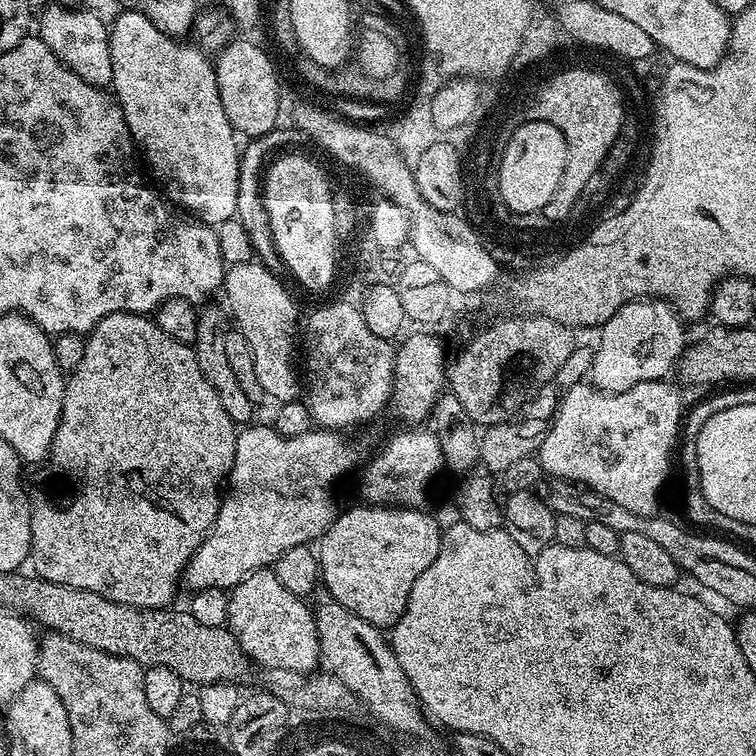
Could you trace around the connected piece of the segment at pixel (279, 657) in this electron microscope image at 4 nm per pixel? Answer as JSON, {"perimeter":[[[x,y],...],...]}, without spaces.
{"perimeter":[[[259,568],[251,572],[242,582],[228,592],[228,623],[227,627],[234,634],[238,646],[248,655],[253,665],[269,668],[273,673],[278,670],[294,671],[303,674],[315,673],[320,659],[320,639],[316,629],[316,617],[313,609],[308,608],[301,597],[290,594],[282,582],[278,582],[275,571]]]}

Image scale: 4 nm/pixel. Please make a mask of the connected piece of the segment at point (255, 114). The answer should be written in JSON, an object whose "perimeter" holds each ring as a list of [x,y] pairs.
{"perimeter":[[[239,38],[233,39],[220,49],[214,60],[218,98],[222,98],[222,110],[230,118],[230,126],[241,137],[265,136],[276,126],[276,80],[272,80],[272,68],[266,54],[257,45]]]}

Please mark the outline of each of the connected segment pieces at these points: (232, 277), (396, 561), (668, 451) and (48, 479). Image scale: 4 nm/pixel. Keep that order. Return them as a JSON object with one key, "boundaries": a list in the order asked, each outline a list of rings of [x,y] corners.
{"boundaries":[[[[252,261],[231,265],[224,275],[223,295],[226,294],[227,309],[237,326],[250,344],[254,355],[254,366],[257,371],[258,382],[262,385],[265,397],[276,400],[275,403],[288,403],[301,397],[304,384],[300,373],[298,361],[298,341],[300,329],[298,330],[298,308],[285,286],[279,281],[280,278],[269,271],[263,264]]],[[[367,502],[361,505],[361,508],[348,508],[345,512],[343,509],[318,541],[322,584],[346,610],[378,629],[388,630],[402,618],[410,589],[418,582],[418,574],[438,558],[442,524],[419,508],[386,508]]],[[[667,379],[639,382],[622,393],[601,392],[588,382],[573,383],[569,387],[572,389],[561,398],[556,417],[552,420],[554,466],[551,475],[558,480],[579,484],[582,488],[591,488],[593,492],[610,498],[610,502],[618,502],[618,506],[634,510],[634,514],[657,515],[660,487],[668,476],[672,460],[674,464],[676,436],[678,440],[682,432],[682,413],[686,408],[679,390],[668,383]]],[[[115,312],[102,318],[102,322],[98,322],[98,326],[94,326],[92,331],[87,333],[84,345],[86,354],[82,354],[82,363],[78,365],[78,370],[70,373],[64,386],[60,425],[42,468],[44,481],[31,485],[30,488],[30,564],[36,567],[33,568],[35,575],[41,580],[49,580],[62,586],[74,586],[78,590],[90,590],[94,594],[102,594],[102,598],[126,606],[167,608],[173,603],[171,600],[176,596],[176,587],[182,584],[184,570],[190,558],[202,546],[216,521],[222,489],[234,462],[238,428],[232,423],[230,414],[222,410],[222,402],[218,402],[214,386],[206,382],[206,374],[202,374],[202,369],[198,366],[195,347],[178,342],[178,338],[170,338],[166,330],[157,326],[155,319],[135,312]]]]}

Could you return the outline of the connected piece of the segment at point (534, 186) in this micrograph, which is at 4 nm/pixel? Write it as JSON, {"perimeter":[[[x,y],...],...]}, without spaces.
{"perimeter":[[[541,120],[520,124],[501,154],[497,174],[501,200],[520,215],[543,213],[545,206],[554,198],[554,190],[558,190],[565,170],[566,138],[562,138],[562,130]]]}

